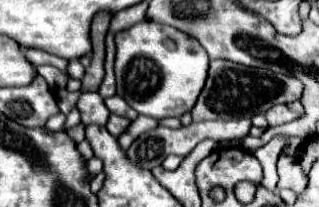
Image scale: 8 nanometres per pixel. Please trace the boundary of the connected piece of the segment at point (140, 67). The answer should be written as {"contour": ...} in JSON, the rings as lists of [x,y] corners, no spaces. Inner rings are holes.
{"contour":[[[140,21],[116,35],[116,81],[118,95],[140,115],[154,119],[182,117],[190,111],[208,77],[208,55],[204,47],[170,25]]]}

